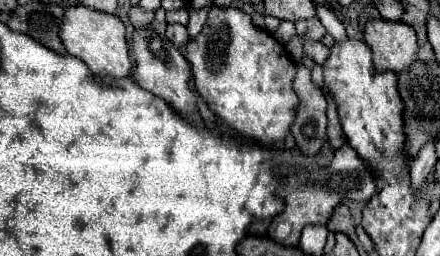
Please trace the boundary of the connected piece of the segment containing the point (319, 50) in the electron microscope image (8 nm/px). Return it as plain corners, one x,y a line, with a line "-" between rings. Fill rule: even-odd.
304,40
304,52
308,58
312,58
316,64
324,64
330,56
330,48
324,46
322,42
312,42
312,40

